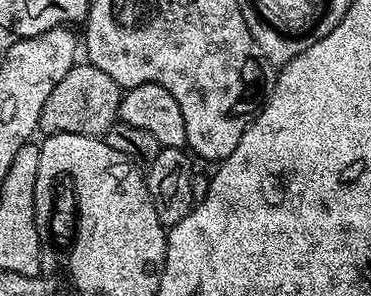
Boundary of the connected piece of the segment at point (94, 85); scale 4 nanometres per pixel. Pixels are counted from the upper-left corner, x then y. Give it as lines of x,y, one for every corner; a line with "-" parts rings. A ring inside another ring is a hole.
88,62
74,64
67,74
63,74
63,82
51,90
47,102
43,102
43,114
39,125
42,133
48,134
83,134
84,136
104,137
105,131
118,123
119,102
123,95
121,85
103,74
95,65

